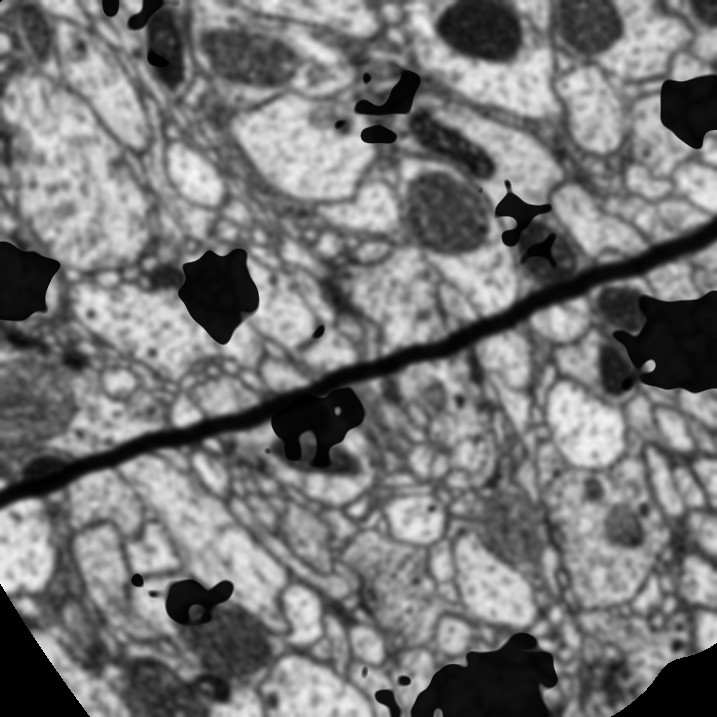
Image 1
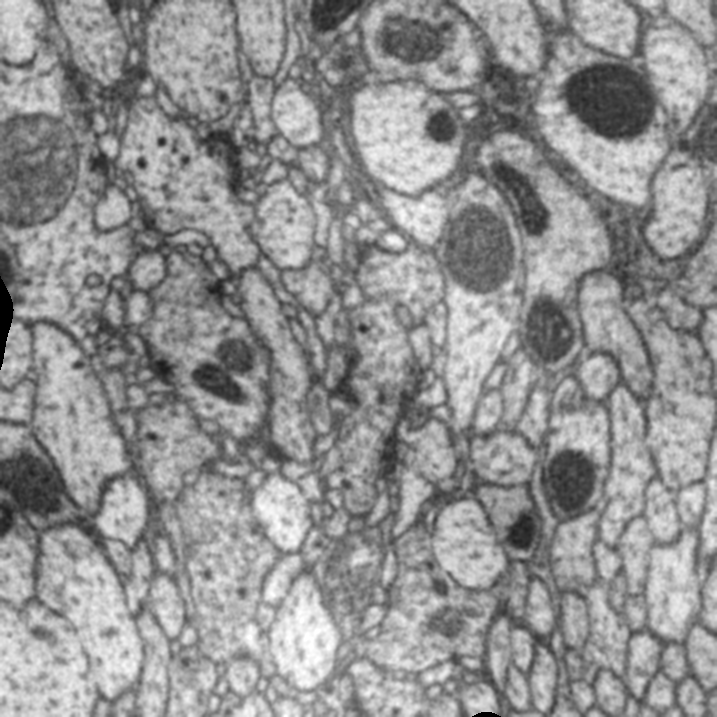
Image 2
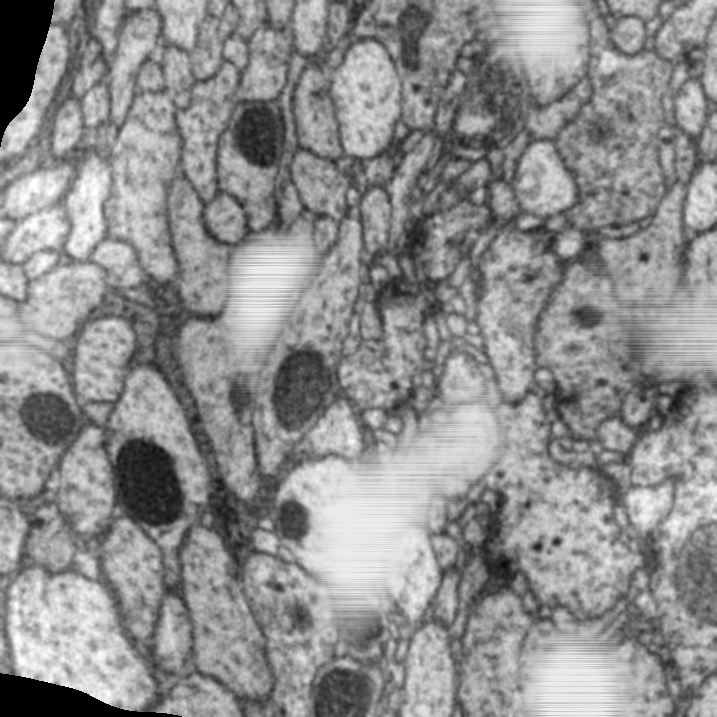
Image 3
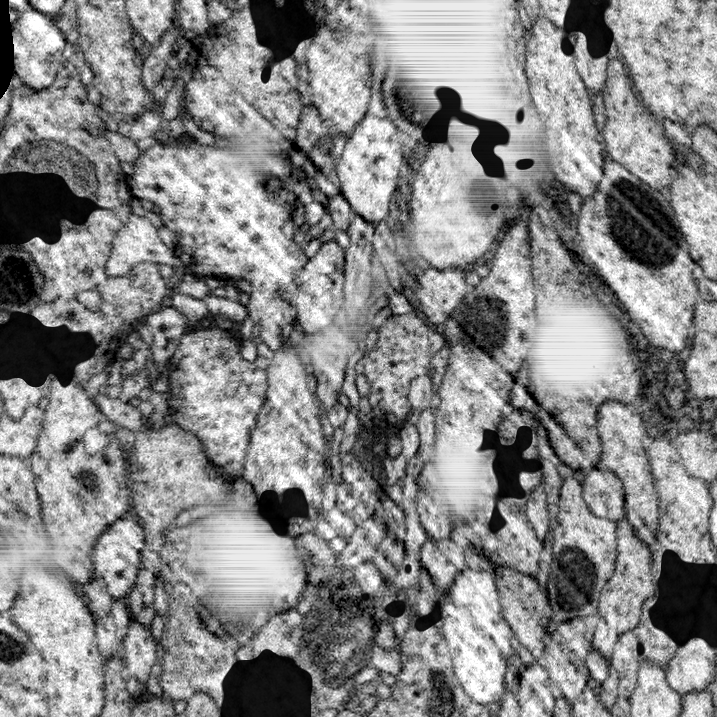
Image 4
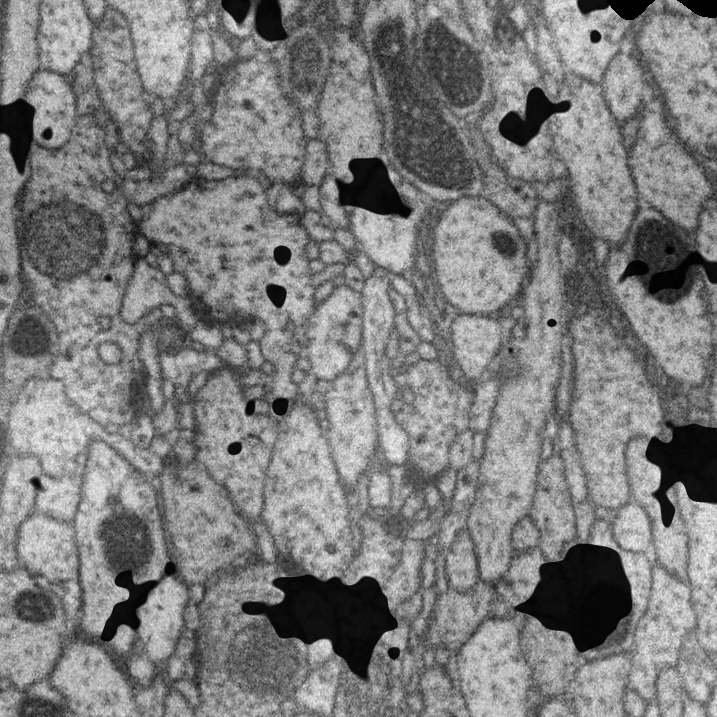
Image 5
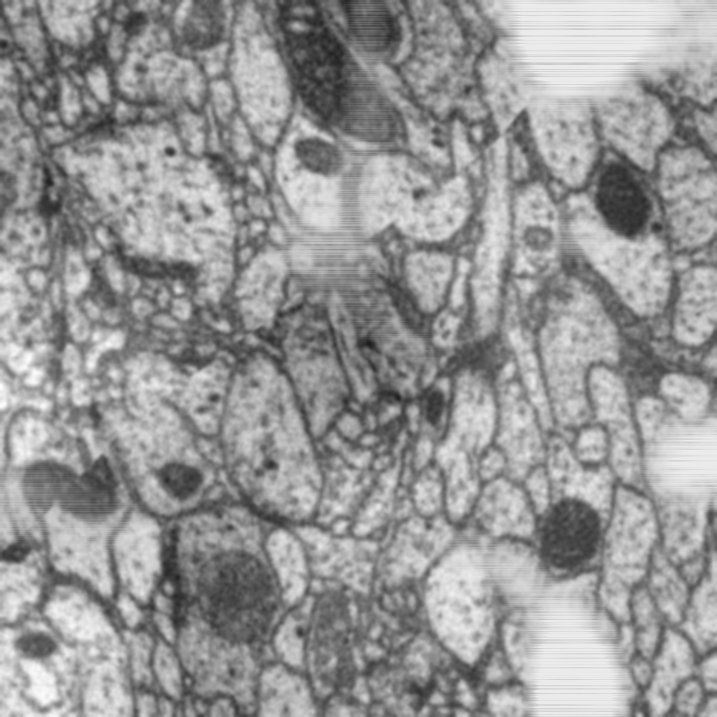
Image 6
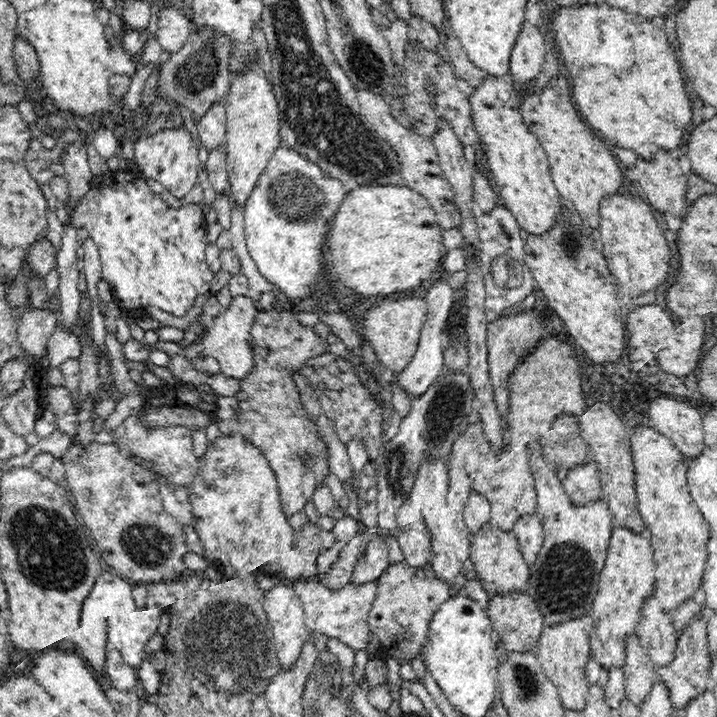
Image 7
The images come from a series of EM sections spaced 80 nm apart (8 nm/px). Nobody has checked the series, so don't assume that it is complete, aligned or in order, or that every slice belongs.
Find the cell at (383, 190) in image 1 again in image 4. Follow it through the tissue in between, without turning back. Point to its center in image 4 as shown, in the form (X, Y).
(440, 293)

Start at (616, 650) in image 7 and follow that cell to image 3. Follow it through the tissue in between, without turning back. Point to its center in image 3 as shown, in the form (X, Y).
(210, 103)

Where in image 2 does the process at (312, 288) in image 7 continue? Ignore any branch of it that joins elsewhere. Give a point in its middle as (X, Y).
(297, 116)

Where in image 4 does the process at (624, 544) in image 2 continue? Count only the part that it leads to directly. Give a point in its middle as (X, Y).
(627, 656)

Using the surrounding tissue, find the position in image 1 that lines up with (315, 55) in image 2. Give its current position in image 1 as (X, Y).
(182, 103)

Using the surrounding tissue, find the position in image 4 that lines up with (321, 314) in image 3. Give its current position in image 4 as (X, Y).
(474, 390)

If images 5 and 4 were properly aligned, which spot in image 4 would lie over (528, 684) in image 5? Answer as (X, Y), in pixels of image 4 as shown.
(510, 652)

